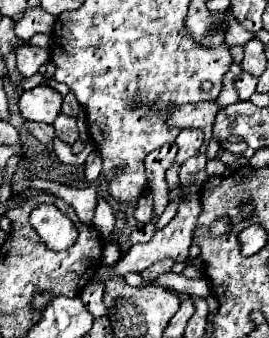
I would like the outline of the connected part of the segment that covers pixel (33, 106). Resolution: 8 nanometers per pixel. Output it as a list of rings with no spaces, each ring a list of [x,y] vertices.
[[[41,84],[21,94],[19,112],[25,120],[53,124],[61,112],[61,104],[63,104],[63,96],[51,86]]]

